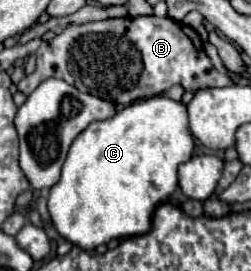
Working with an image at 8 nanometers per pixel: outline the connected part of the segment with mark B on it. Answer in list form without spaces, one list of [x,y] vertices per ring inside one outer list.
[[[137,16],[137,18],[109,18],[103,22],[87,22],[87,24],[67,24],[67,28],[57,34],[53,40],[43,42],[35,50],[37,68],[31,76],[25,76],[17,88],[23,94],[31,94],[45,78],[61,78],[75,86],[81,92],[111,100],[115,104],[129,104],[141,98],[151,98],[157,94],[163,94],[175,84],[183,84],[185,90],[195,90],[201,86],[229,86],[233,84],[231,78],[225,74],[219,74],[209,56],[203,50],[199,34],[183,24],[175,22],[171,18],[157,18],[157,16]]]

